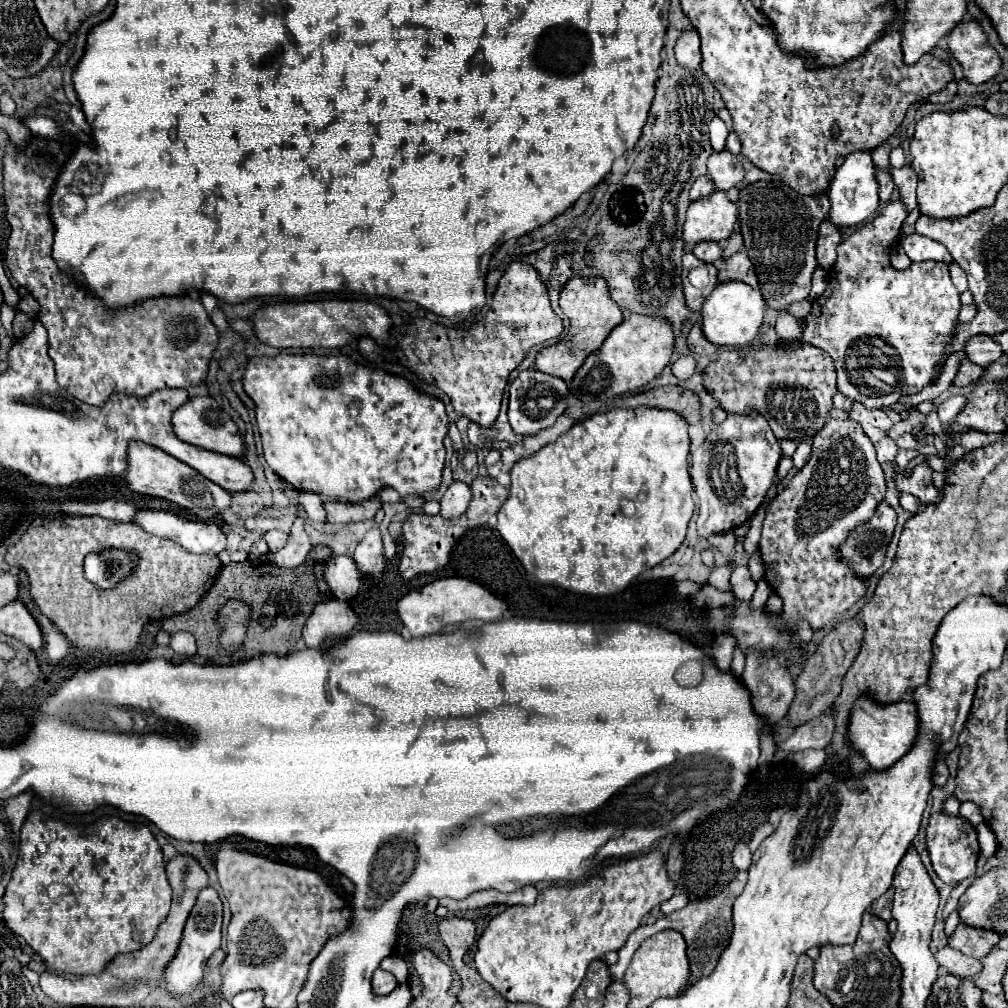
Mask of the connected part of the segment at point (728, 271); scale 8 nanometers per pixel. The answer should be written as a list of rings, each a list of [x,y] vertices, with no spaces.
[[[744,250],[732,254],[730,258],[726,258],[718,270],[718,280],[720,282],[728,282],[728,280],[742,280],[746,284],[750,284],[752,288],[758,288],[758,280],[756,280],[756,270],[752,268],[752,262],[748,260],[748,254]]]

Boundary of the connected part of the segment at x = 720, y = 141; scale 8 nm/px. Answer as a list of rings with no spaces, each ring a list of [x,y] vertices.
[[[714,116],[714,120],[710,122],[708,134],[710,134],[710,144],[712,144],[712,148],[714,148],[716,152],[724,150],[724,140],[726,140],[726,136],[728,136],[728,128],[726,128],[726,124],[724,124],[718,116]]]

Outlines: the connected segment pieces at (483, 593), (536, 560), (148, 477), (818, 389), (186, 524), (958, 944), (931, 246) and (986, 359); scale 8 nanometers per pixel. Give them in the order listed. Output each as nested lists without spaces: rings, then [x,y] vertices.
[[[442,578],[432,584],[426,584],[420,590],[410,592],[398,602],[398,616],[410,628],[412,636],[432,636],[448,622],[462,622],[462,620],[498,620],[508,610],[506,602],[496,598],[492,592],[482,588],[476,582],[466,578]]]
[[[638,406],[638,408],[614,408],[604,414],[594,414],[586,418],[582,424],[574,424],[568,432],[560,434],[556,442],[546,444],[536,454],[522,458],[514,464],[510,470],[512,484],[510,484],[510,498],[506,504],[502,504],[498,512],[498,524],[496,530],[506,540],[506,544],[512,548],[516,558],[522,562],[528,574],[538,578],[546,584],[556,584],[560,588],[578,592],[578,594],[592,594],[592,596],[610,596],[614,592],[624,590],[630,580],[634,580],[644,570],[656,566],[664,558],[676,552],[676,548],[682,544],[686,536],[688,522],[694,512],[694,486],[692,478],[688,474],[688,458],[690,458],[690,436],[688,436],[690,424],[680,412],[664,410],[664,408],[650,408],[650,406]]]
[[[130,442],[130,446],[128,446],[126,480],[134,492],[170,500],[170,502],[190,510],[192,514],[196,514],[202,520],[214,518],[218,512],[222,512],[224,508],[230,508],[230,504],[232,504],[232,492],[210,482],[208,478],[204,478],[200,472],[196,472],[188,464],[180,462],[178,458],[174,458],[162,450],[156,450],[154,446],[144,444],[144,442]]]
[[[804,344],[804,348],[796,348],[788,354],[778,354],[774,346],[766,346],[756,352],[756,356],[738,356],[734,350],[722,350],[714,362],[708,364],[704,370],[704,388],[714,394],[714,398],[722,404],[728,414],[762,414],[774,436],[778,440],[804,440],[806,436],[814,436],[820,432],[828,420],[832,410],[832,396],[836,394],[836,370],[832,358],[822,350],[814,348],[812,344]]]
[[[140,510],[134,522],[146,532],[168,538],[194,554],[220,554],[226,548],[226,536],[222,528],[210,522],[190,522],[162,510]]]
[[[958,924],[958,928],[954,930],[954,934],[948,940],[948,946],[964,952],[966,956],[972,958],[984,958],[988,956],[988,952],[992,952],[992,948],[996,948],[1000,942],[1000,934],[996,932],[986,932],[980,928],[970,928],[964,924]]]
[[[918,232],[904,236],[902,248],[912,262],[922,262],[922,260],[940,260],[946,264],[952,262],[952,256],[948,256],[948,248],[944,248],[944,244],[940,244],[932,238],[920,236]]]
[[[978,334],[978,336],[970,338],[966,342],[966,354],[972,362],[976,362],[982,368],[990,366],[994,360],[1004,356],[1000,344],[996,344],[996,340],[988,334]]]

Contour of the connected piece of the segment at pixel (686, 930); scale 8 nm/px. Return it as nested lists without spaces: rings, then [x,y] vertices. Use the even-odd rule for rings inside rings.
[[[736,872],[734,880],[720,894],[716,894],[712,898],[706,898],[706,900],[690,902],[682,910],[676,910],[670,916],[662,916],[650,926],[652,934],[670,928],[670,930],[676,930],[684,936],[684,940],[688,944],[686,952],[688,952],[688,958],[690,958],[690,964],[692,964],[692,982],[690,984],[694,984],[698,978],[710,974],[714,970],[716,962],[718,962],[720,952],[726,948],[726,944],[730,940],[730,932],[732,932],[732,902],[738,894],[742,894],[742,890],[746,886],[746,880],[748,880],[746,872]]]

